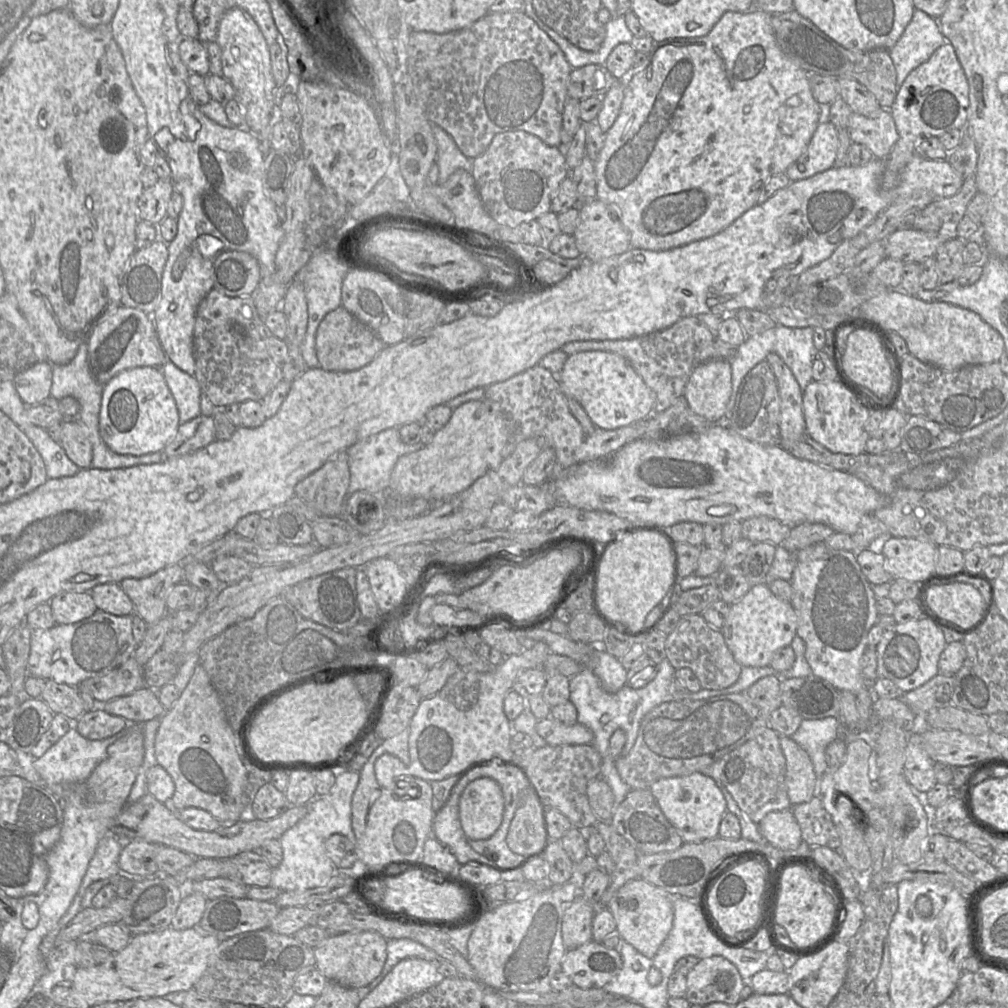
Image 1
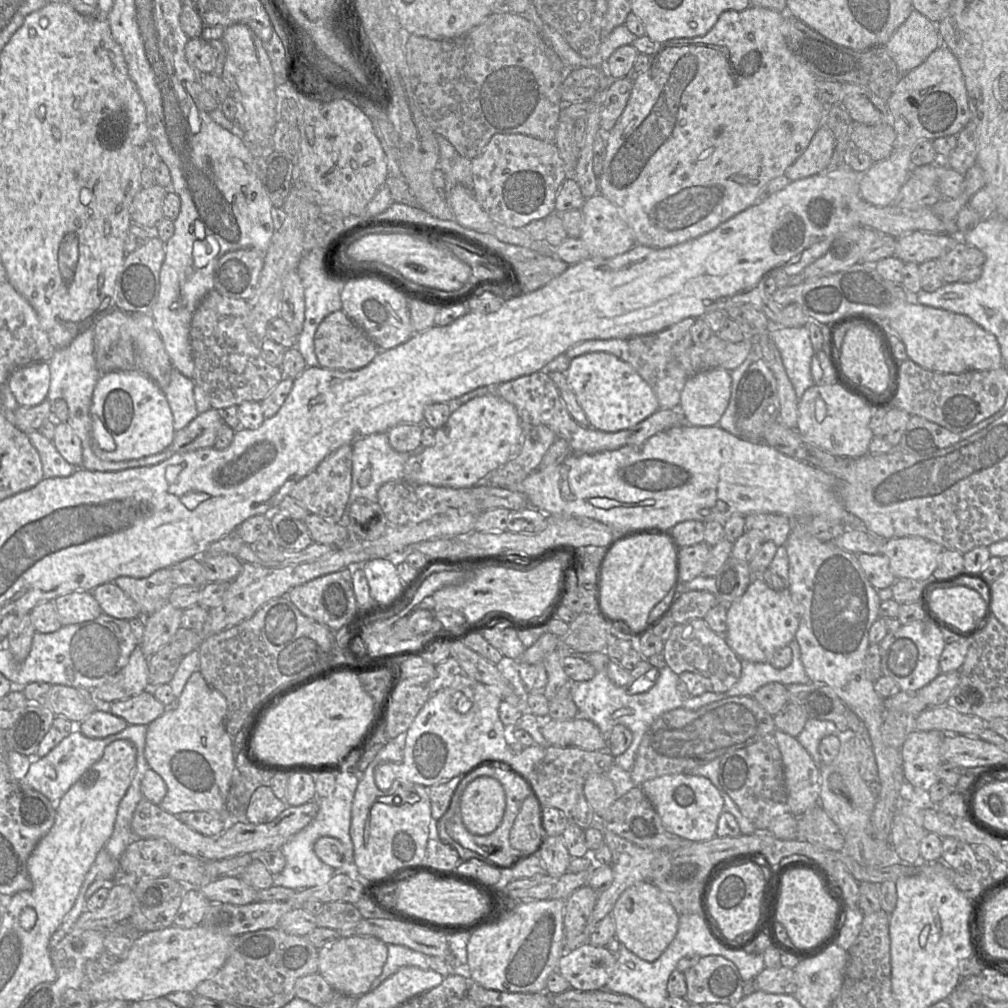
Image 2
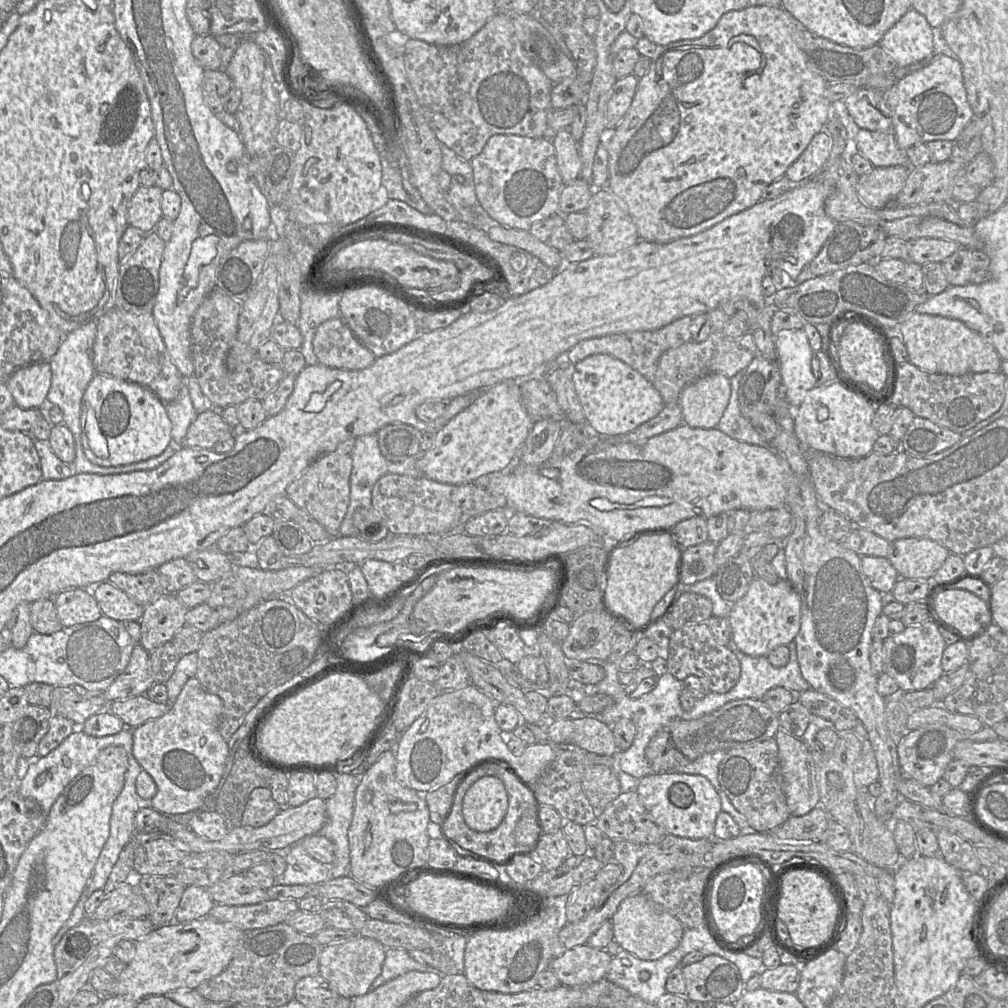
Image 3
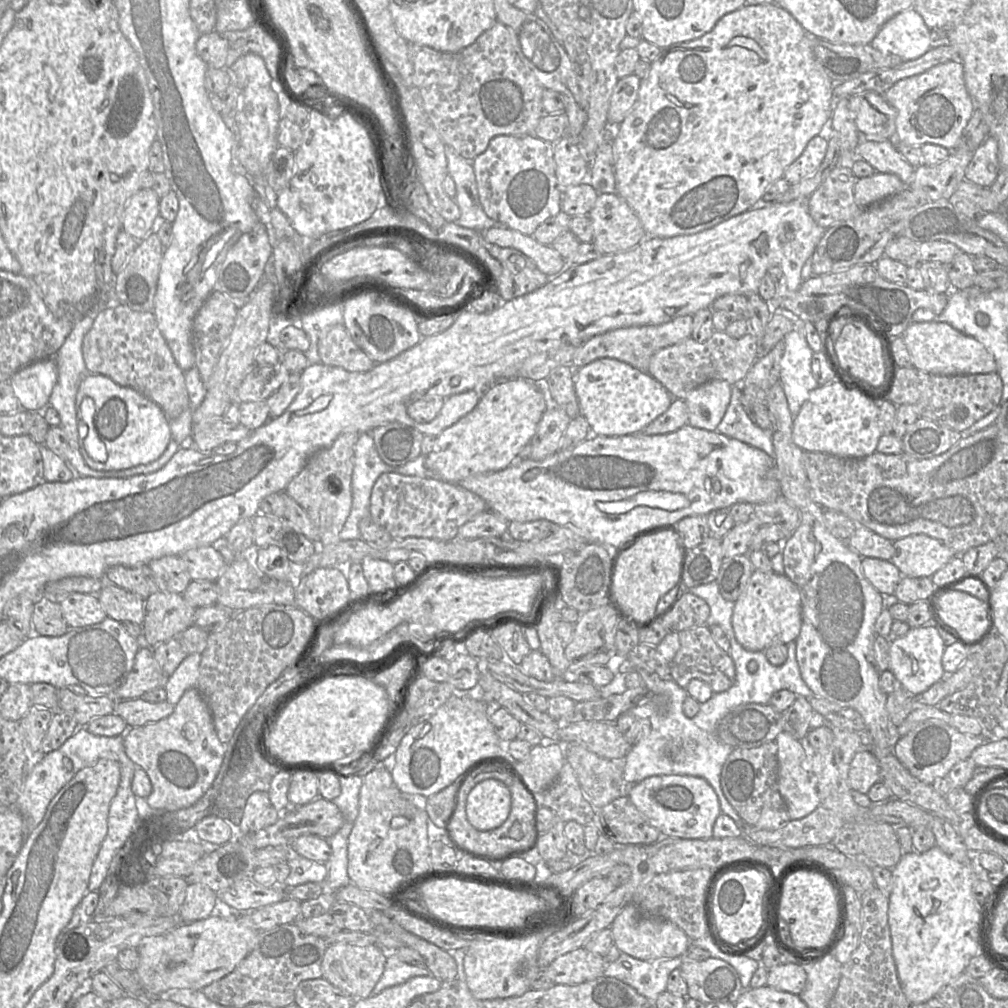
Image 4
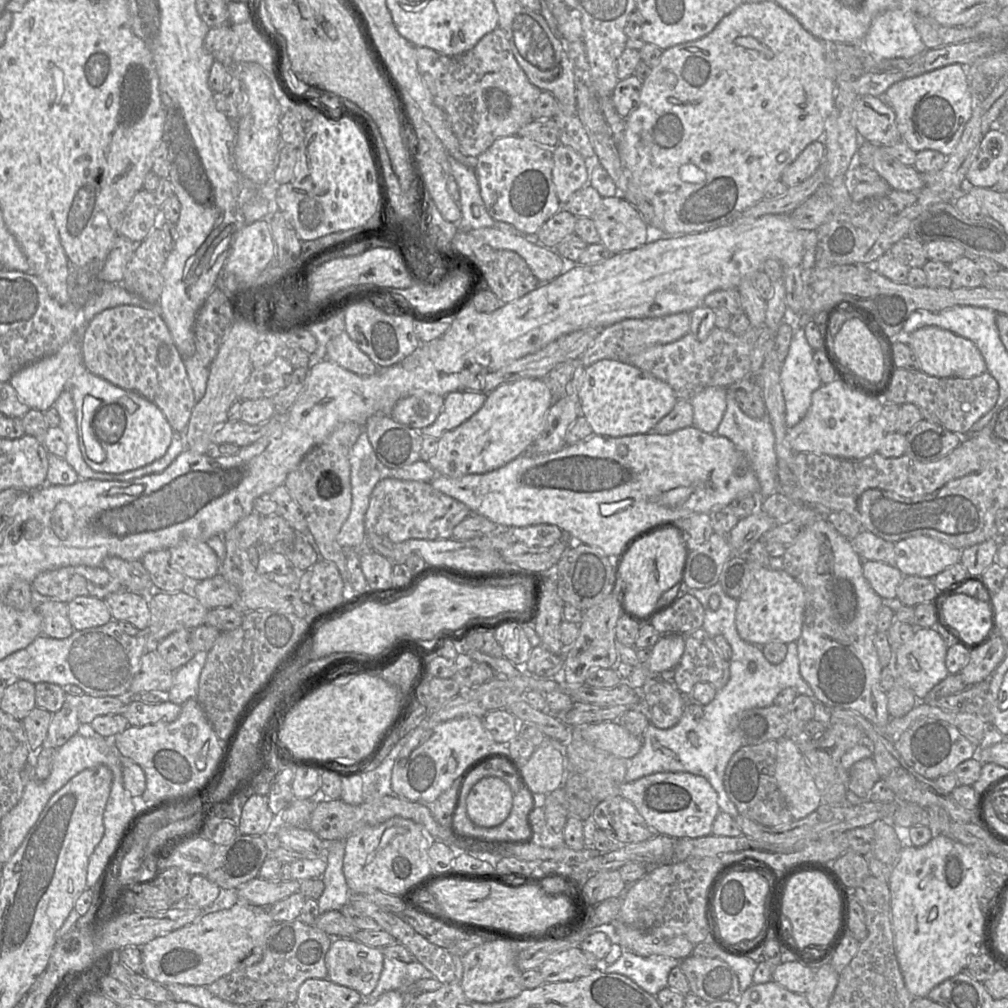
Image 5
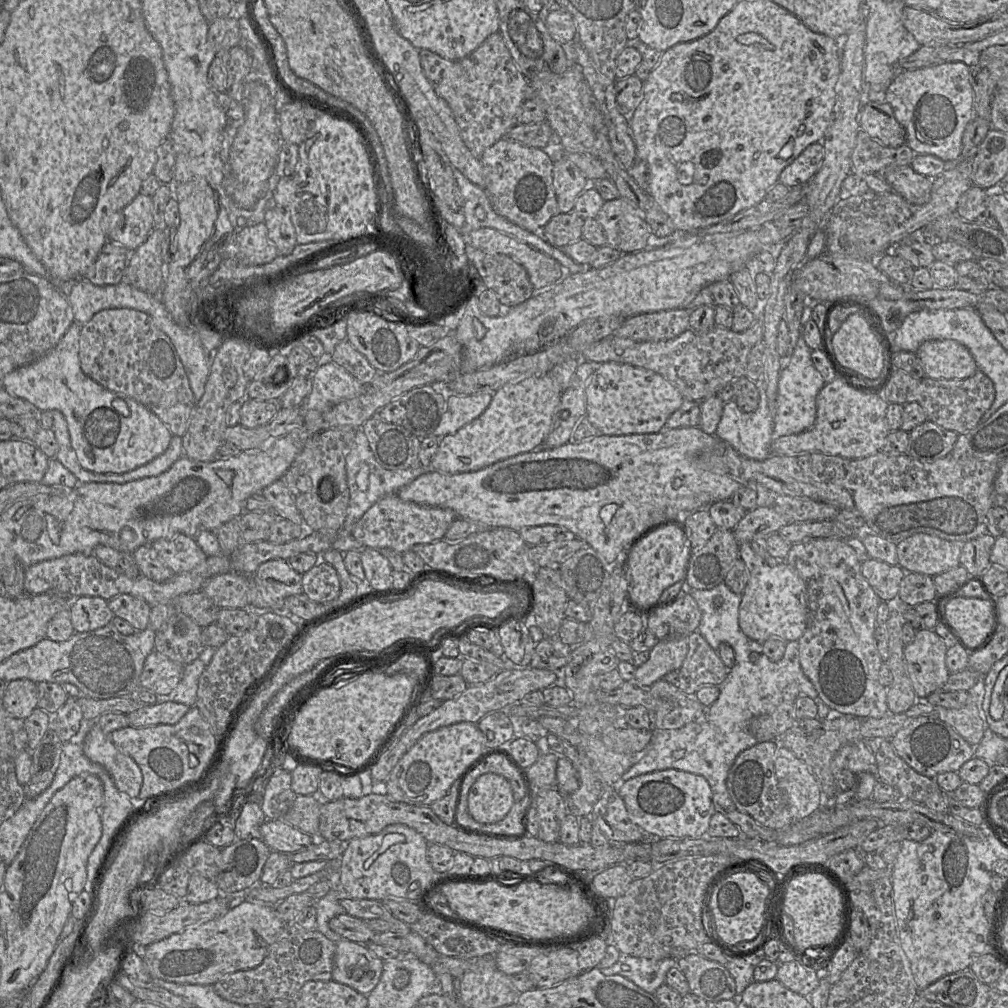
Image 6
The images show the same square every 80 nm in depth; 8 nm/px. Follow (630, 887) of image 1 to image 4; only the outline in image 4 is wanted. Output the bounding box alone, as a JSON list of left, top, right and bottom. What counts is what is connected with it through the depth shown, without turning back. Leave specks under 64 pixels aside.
[611,903,691,960]

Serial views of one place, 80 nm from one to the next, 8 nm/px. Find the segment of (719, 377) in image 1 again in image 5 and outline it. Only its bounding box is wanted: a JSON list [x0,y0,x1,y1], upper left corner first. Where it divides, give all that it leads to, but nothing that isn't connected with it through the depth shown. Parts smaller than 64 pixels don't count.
[690,387,727,434]

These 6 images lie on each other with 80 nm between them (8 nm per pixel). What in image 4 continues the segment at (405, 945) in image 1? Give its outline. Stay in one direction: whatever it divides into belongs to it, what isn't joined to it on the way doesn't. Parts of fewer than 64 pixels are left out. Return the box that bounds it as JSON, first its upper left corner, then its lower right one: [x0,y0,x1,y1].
[370,952,431,996]

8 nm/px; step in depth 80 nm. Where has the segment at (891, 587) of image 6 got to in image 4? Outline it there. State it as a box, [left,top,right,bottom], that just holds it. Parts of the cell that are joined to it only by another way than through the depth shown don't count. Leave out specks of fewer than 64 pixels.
[862,558,902,595]

